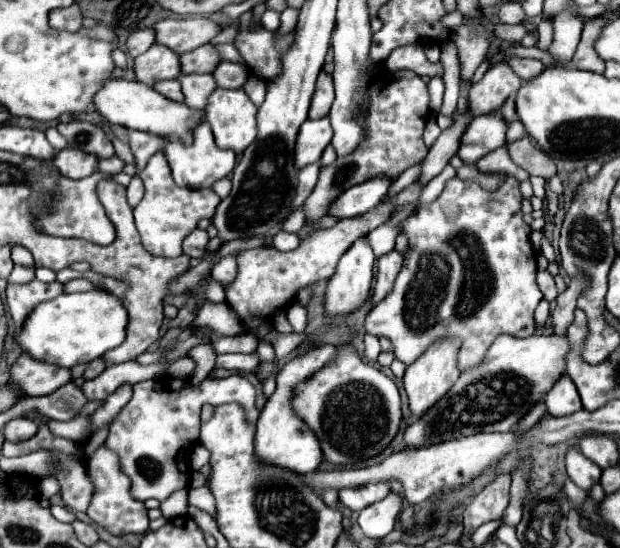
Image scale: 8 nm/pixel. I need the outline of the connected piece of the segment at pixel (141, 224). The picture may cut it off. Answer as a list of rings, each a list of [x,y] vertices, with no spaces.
[[[158,150],[148,160],[148,166],[140,172],[140,178],[144,182],[146,194],[142,202],[134,208],[134,220],[142,236],[142,244],[154,256],[166,256],[166,258],[180,256],[182,240],[196,228],[196,224],[202,218],[214,216],[214,210],[220,204],[220,198],[214,194],[214,190],[192,190],[192,188],[176,186],[176,182],[170,176],[170,166],[164,156],[164,150]]]

